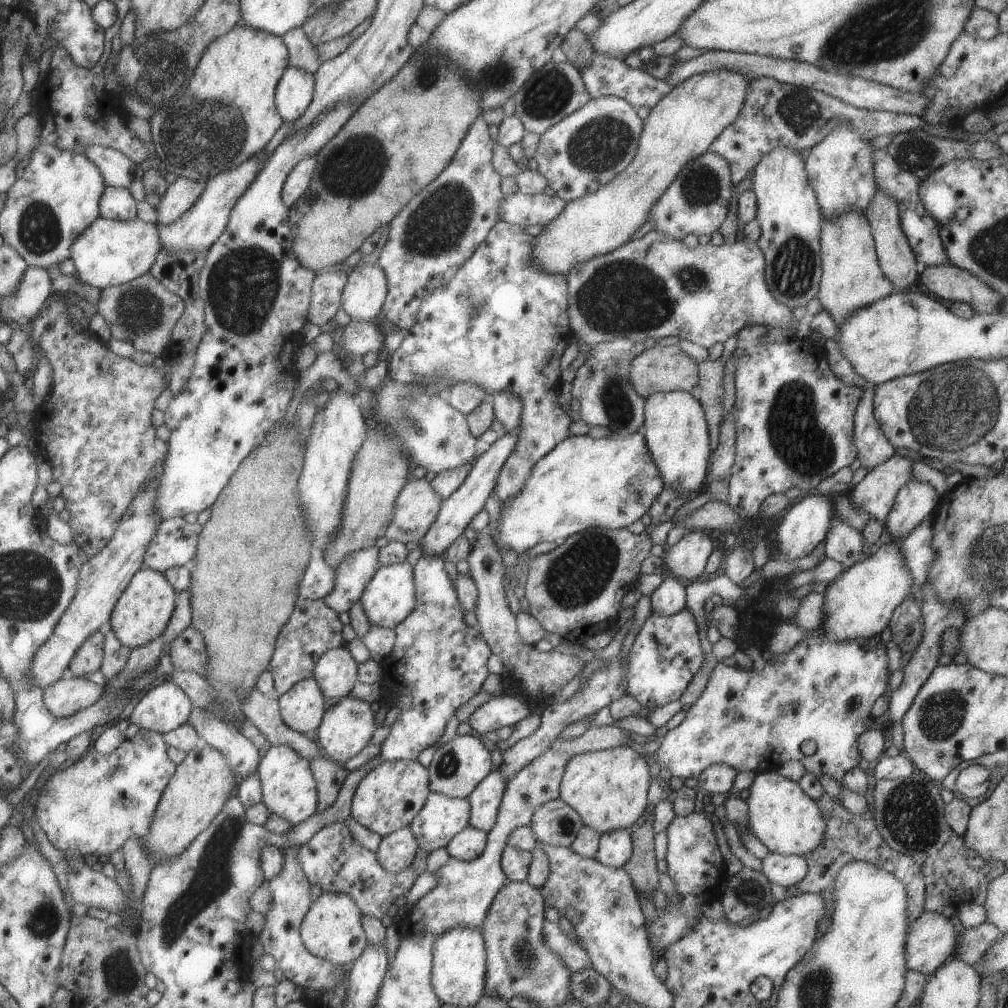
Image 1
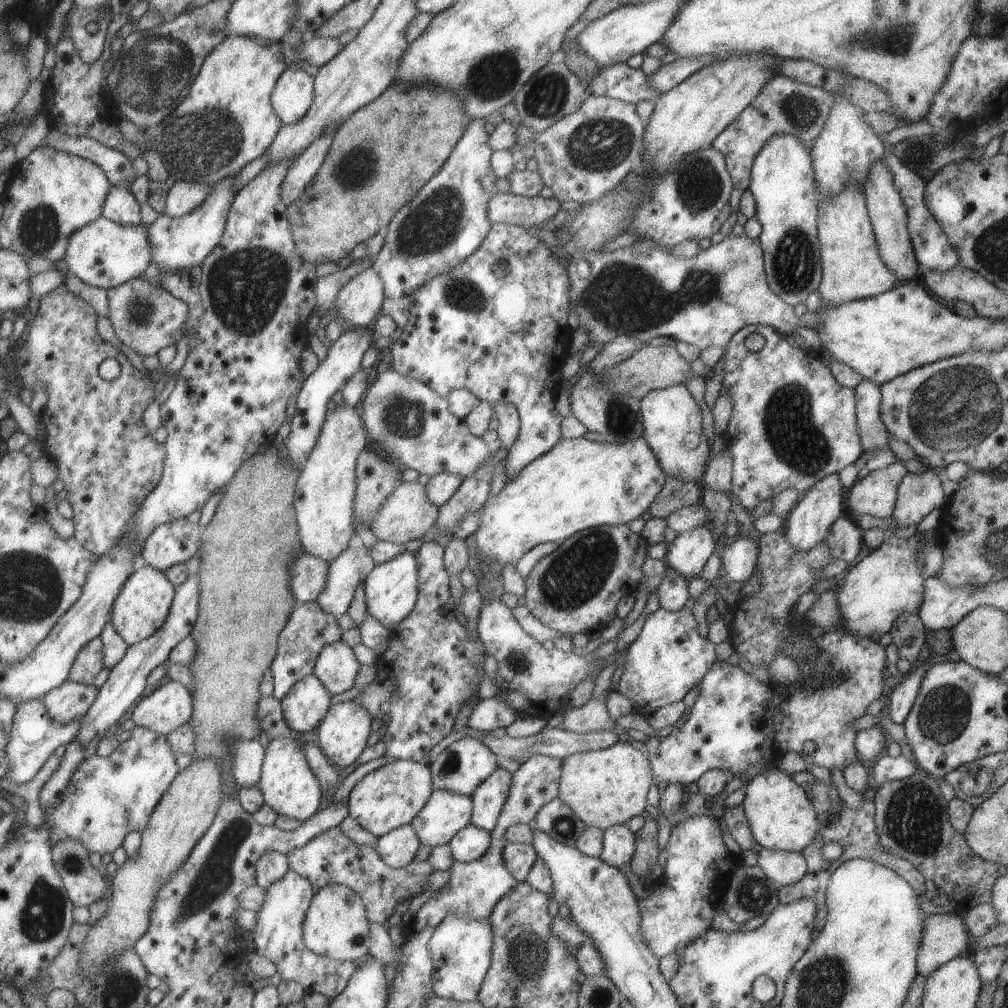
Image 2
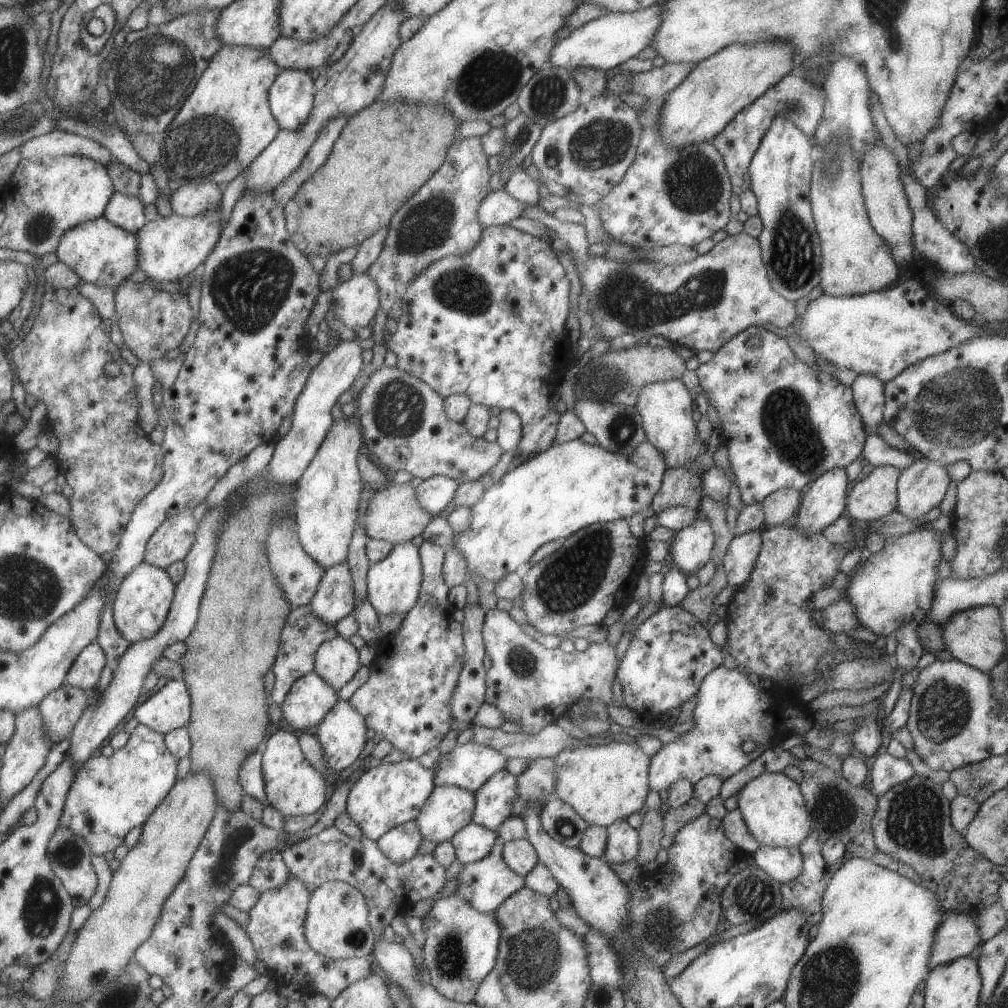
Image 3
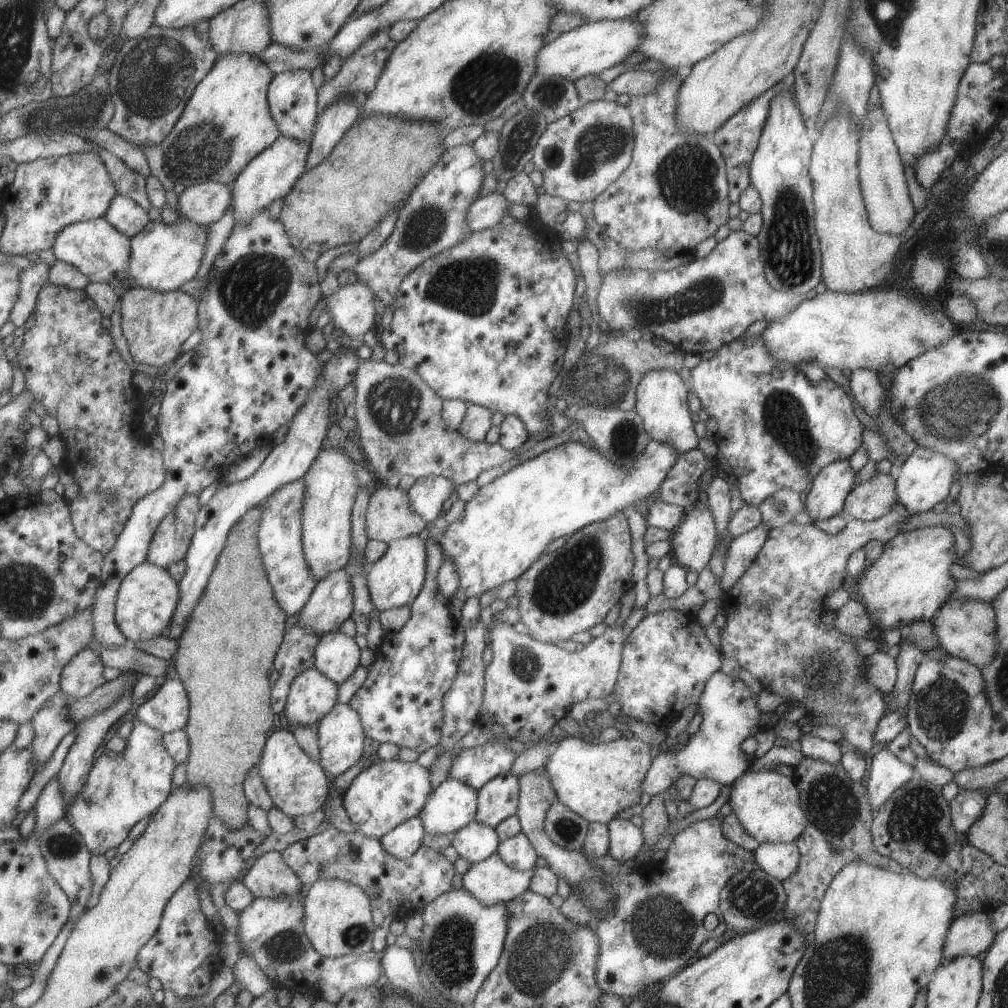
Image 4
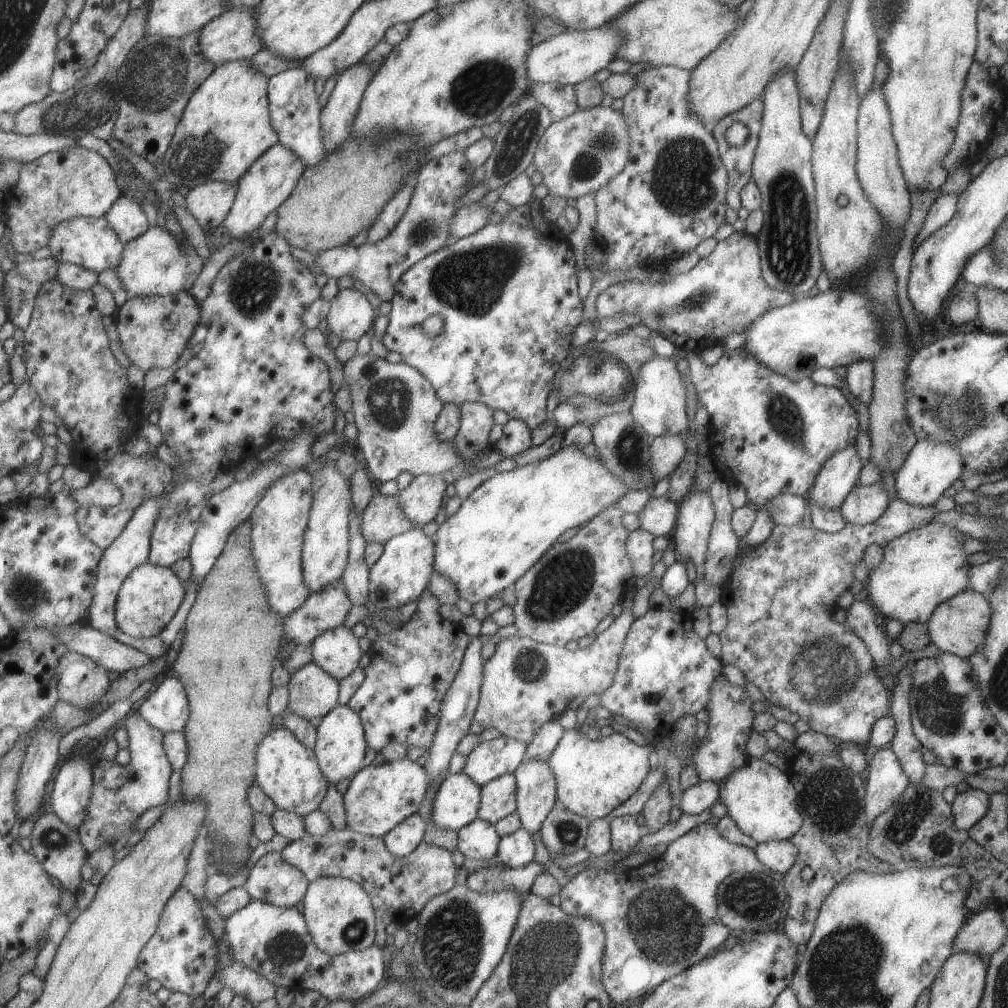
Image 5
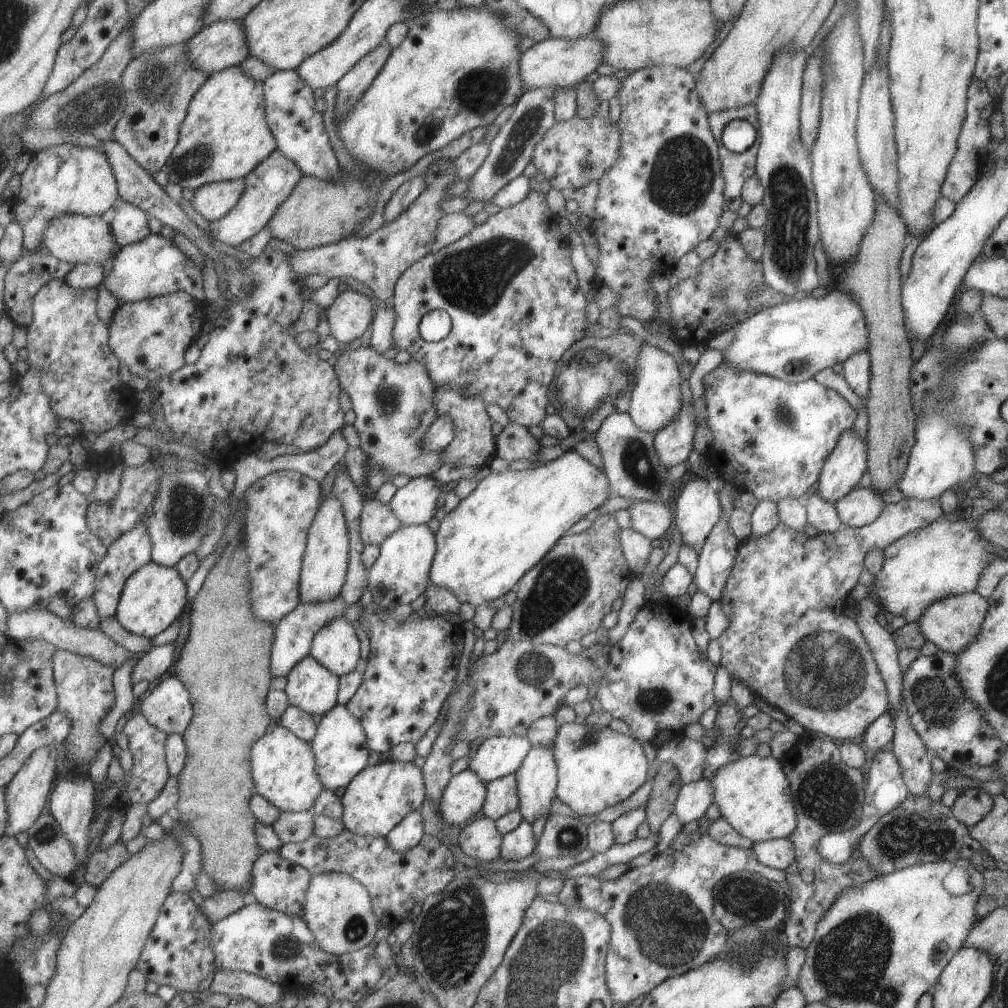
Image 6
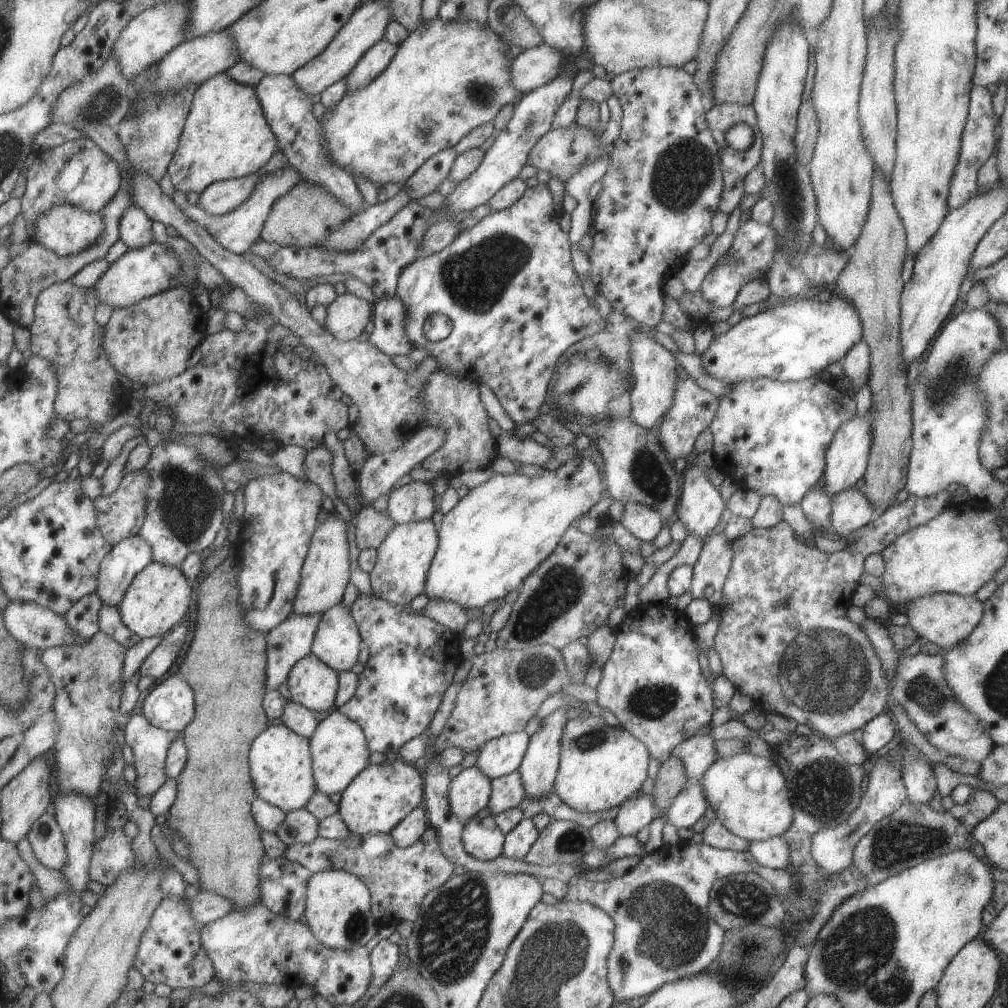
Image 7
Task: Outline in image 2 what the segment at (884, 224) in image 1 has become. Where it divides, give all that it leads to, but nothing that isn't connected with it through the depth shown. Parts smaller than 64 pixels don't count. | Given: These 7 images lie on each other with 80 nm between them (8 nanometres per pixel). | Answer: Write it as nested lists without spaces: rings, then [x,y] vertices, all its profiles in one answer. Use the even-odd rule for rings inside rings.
[[[880,158],[870,168],[862,193],[866,198],[866,209],[875,235],[881,262],[895,275],[897,283],[917,279],[915,271],[918,262],[908,235],[906,210],[897,194],[896,188],[893,186],[892,175]]]

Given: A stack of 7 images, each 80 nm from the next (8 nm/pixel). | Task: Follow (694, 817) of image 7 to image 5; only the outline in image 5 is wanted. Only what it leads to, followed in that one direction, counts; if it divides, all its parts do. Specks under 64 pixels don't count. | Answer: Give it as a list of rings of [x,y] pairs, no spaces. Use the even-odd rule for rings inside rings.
[[[697,781],[682,792],[677,808],[682,813],[697,814],[718,801],[719,784],[715,781]]]

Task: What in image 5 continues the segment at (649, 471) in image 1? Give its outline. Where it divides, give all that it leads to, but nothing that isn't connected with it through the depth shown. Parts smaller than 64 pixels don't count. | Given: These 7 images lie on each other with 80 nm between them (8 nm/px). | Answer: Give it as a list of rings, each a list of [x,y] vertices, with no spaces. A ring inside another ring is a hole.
[[[665,434],[660,437],[652,437],[650,442],[650,475],[655,482],[668,476],[675,470],[675,466],[685,454],[683,435]],[[577,445],[564,446],[557,449],[553,454],[542,458],[534,463],[516,467],[509,471],[502,473],[496,473],[491,478],[488,478],[485,482],[482,482],[477,488],[474,488],[469,495],[467,495],[461,506],[457,509],[457,512],[453,516],[447,517],[438,526],[438,529],[433,534],[434,543],[434,561],[432,564],[433,570],[436,573],[445,575],[454,587],[457,589],[458,598],[464,598],[472,605],[479,600],[487,600],[489,597],[499,596],[502,589],[507,588],[509,584],[513,584],[524,572],[527,572],[541,555],[553,544],[555,539],[561,535],[567,528],[577,528],[580,525],[584,525],[589,522],[594,516],[597,516],[600,512],[603,512],[608,506],[614,505],[622,496],[625,496],[630,490],[619,479],[616,479],[615,475],[609,472],[609,469],[596,457],[589,457],[585,455]]]

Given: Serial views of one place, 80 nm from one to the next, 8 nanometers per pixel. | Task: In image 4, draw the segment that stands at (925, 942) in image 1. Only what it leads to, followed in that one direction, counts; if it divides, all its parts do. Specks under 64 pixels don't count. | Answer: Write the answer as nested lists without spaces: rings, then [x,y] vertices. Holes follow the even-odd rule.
[[[987,913],[955,914],[952,923],[948,924],[948,929],[944,936],[941,949],[942,958],[975,957],[979,952],[986,950],[996,934],[991,930],[991,921]]]

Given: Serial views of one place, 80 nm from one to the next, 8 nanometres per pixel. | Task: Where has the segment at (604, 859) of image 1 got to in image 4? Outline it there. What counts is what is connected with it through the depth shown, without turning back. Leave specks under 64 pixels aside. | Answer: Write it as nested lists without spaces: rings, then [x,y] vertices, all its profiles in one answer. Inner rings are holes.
[[[617,816],[607,824],[608,849],[607,854],[619,862],[625,862],[635,858],[635,855],[643,848],[642,830],[635,827],[630,819]]]

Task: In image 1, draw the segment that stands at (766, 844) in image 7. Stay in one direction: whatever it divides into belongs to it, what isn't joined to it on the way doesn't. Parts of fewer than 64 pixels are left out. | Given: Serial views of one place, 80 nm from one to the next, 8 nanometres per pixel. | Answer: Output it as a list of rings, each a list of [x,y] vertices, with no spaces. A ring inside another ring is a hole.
[[[768,852],[767,856],[762,858],[761,864],[764,877],[777,891],[793,886],[808,871],[805,857],[799,855],[780,855]]]

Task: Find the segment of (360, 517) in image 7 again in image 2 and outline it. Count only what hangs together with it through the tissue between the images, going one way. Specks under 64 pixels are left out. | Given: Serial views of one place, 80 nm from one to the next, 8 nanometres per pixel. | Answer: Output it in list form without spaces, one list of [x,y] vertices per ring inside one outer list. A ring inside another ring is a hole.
[[[403,481],[393,489],[387,500],[378,508],[370,522],[369,532],[379,541],[404,544],[408,540],[419,540],[436,524],[438,508],[429,502],[425,487],[417,481]]]

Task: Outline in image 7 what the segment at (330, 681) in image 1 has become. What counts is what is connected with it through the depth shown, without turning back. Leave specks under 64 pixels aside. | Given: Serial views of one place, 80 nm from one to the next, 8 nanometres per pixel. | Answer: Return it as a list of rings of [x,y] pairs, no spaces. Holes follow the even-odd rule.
[[[339,602],[321,614],[310,654],[337,673],[350,671],[357,662],[360,644],[350,608]]]

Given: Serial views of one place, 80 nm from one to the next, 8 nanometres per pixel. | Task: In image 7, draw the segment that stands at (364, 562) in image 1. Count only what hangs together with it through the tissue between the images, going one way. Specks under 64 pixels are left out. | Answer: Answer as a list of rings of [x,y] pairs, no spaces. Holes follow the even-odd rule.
[[[292,612],[281,624],[277,624],[265,636],[265,690],[277,690],[280,684],[287,680],[289,670],[293,664],[308,656],[311,652],[313,636],[315,635],[317,624],[321,620],[321,614],[309,614],[301,616]]]

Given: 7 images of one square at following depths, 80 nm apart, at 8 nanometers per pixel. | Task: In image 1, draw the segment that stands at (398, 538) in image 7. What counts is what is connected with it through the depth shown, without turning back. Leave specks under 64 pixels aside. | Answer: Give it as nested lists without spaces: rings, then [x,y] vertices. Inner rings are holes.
[[[407,561],[379,567],[359,597],[364,617],[373,626],[392,629],[397,626],[415,606],[413,569]]]

